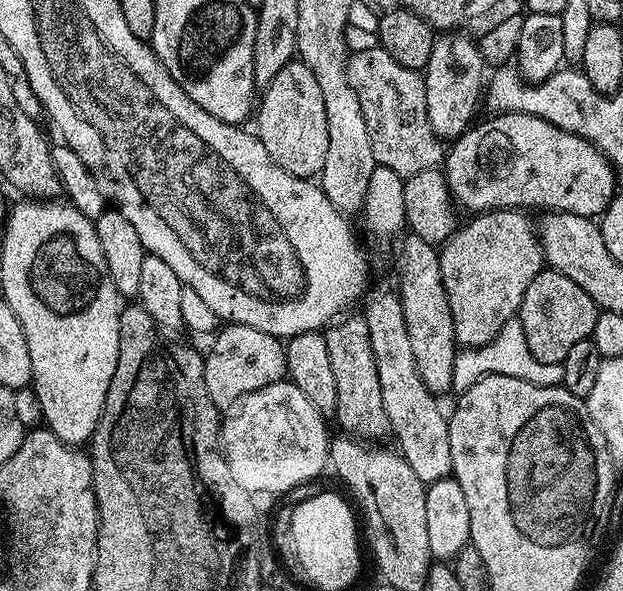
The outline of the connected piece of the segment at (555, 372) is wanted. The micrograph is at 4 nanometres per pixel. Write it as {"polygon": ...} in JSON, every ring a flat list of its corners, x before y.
{"polygon":[[515,318,507,322,504,330,500,330,500,334,496,334,496,338,492,338,492,342,479,348,463,347,457,353,455,366,452,368,453,391,455,393,467,392,485,376,511,376,512,378,520,378,524,382,532,382,536,386,552,388,561,385,564,370,561,364,540,362,536,359,532,350,528,350,528,338,524,338,524,326]]}

